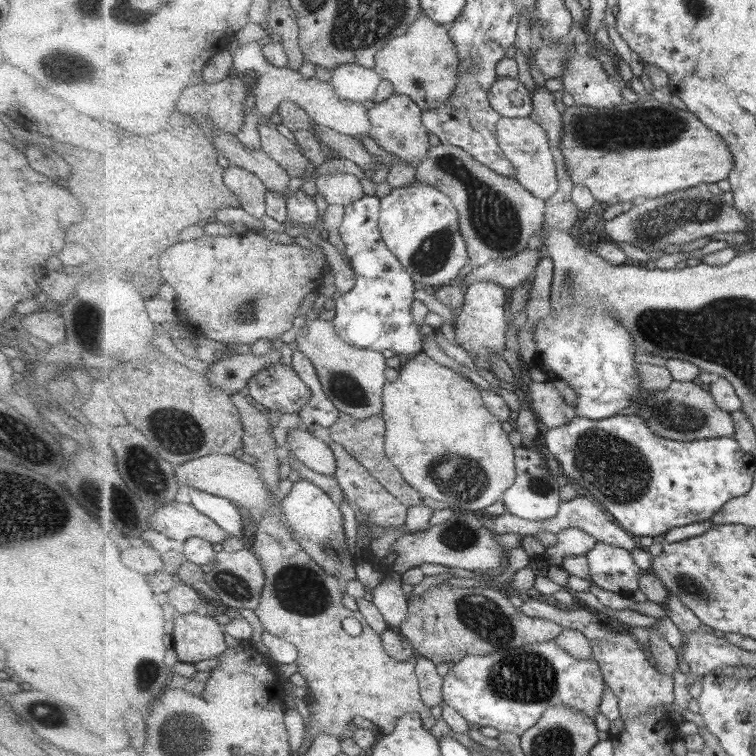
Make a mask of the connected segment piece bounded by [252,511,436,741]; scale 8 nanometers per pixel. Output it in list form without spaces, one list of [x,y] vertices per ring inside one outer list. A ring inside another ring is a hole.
[[[274,511],[262,513],[263,520],[257,526],[253,552],[259,557],[263,570],[266,572],[266,582],[261,602],[254,610],[263,628],[271,634],[283,638],[297,646],[299,652],[296,665],[299,673],[305,678],[310,696],[310,716],[307,724],[307,736],[317,739],[321,733],[333,734],[337,737],[349,732],[349,722],[357,716],[370,720],[375,724],[381,735],[391,735],[397,728],[397,721],[406,714],[419,713],[428,729],[435,726],[435,718],[431,707],[421,696],[420,680],[416,675],[416,665],[419,655],[413,655],[405,662],[397,661],[385,650],[382,636],[379,636],[365,618],[361,620],[365,630],[359,635],[350,636],[343,628],[343,620],[353,616],[349,608],[343,604],[344,582],[335,575],[329,575],[313,557],[299,546],[285,524],[275,515]]]

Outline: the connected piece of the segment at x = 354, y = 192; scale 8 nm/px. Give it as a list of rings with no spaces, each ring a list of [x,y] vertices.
[[[331,172],[316,178],[317,192],[325,198],[328,204],[341,204],[348,207],[350,204],[365,198],[363,184],[353,174]]]

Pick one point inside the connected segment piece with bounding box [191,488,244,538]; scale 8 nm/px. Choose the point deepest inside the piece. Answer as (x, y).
(223, 511)

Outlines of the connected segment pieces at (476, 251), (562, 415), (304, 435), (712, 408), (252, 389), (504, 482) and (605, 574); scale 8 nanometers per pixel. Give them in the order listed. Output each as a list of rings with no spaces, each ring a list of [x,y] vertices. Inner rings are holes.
[[[442,143],[431,147],[427,157],[419,165],[416,175],[417,182],[440,189],[451,197],[453,204],[456,205],[457,211],[460,212],[461,232],[464,233],[465,241],[468,244],[469,264],[473,268],[483,266],[492,260],[509,259],[509,257],[521,254],[525,249],[535,244],[537,234],[543,228],[546,210],[545,200],[533,195],[515,178],[501,176],[501,173],[485,166],[472,153],[459,148],[457,145]]]
[[[529,380],[526,392],[535,417],[549,429],[562,428],[578,417],[576,409],[566,402],[554,380],[541,383]]]
[[[306,427],[288,433],[288,449],[315,472],[331,477],[337,474],[334,451],[329,444],[317,440]]]
[[[677,382],[665,391],[646,392],[645,398],[642,398],[639,416],[645,420],[645,423],[652,428],[654,433],[687,443],[693,440],[713,439],[718,437],[736,437],[735,421],[732,414],[722,410],[714,400],[714,397],[701,386],[693,382]]]
[[[281,361],[253,376],[246,392],[269,411],[283,415],[300,414],[312,400],[309,386],[292,366],[285,366]]]
[[[424,352],[416,355],[400,370],[400,378],[384,389],[386,454],[404,479],[425,496],[446,502],[460,512],[483,514],[484,509],[503,500],[505,492],[516,483],[516,449],[501,422],[488,410],[479,389],[469,379],[451,368],[437,364]]]
[[[598,542],[589,552],[591,580],[615,595],[630,596],[639,590],[643,571],[633,560],[630,550]]]

